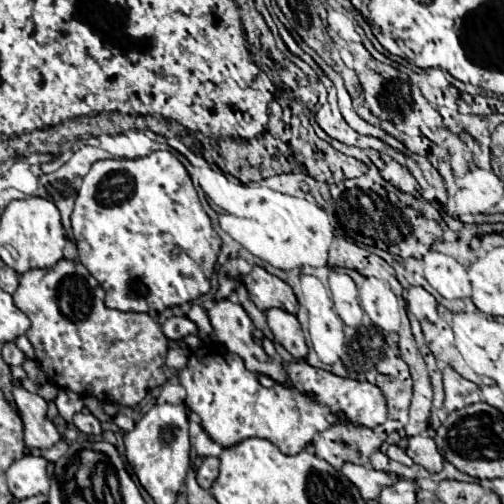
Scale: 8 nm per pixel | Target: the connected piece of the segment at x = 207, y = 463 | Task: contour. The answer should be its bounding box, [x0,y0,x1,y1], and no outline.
[197,456,219,490]

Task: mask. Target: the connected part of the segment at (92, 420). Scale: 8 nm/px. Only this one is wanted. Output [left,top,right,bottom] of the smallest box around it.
[73,412,103,436]

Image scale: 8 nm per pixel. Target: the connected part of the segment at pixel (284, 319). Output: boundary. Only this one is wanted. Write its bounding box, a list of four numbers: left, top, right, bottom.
[265,308,307,358]

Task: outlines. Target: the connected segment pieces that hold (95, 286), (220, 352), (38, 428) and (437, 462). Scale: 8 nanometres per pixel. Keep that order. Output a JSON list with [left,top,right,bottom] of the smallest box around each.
[[13,260,171,408],[179,342,387,454],[11,380,61,448],[407,436,443,472]]

